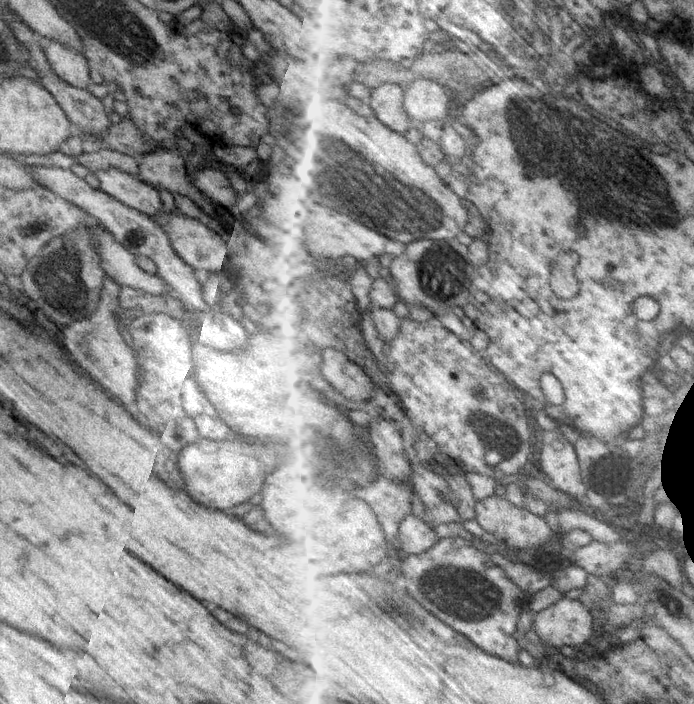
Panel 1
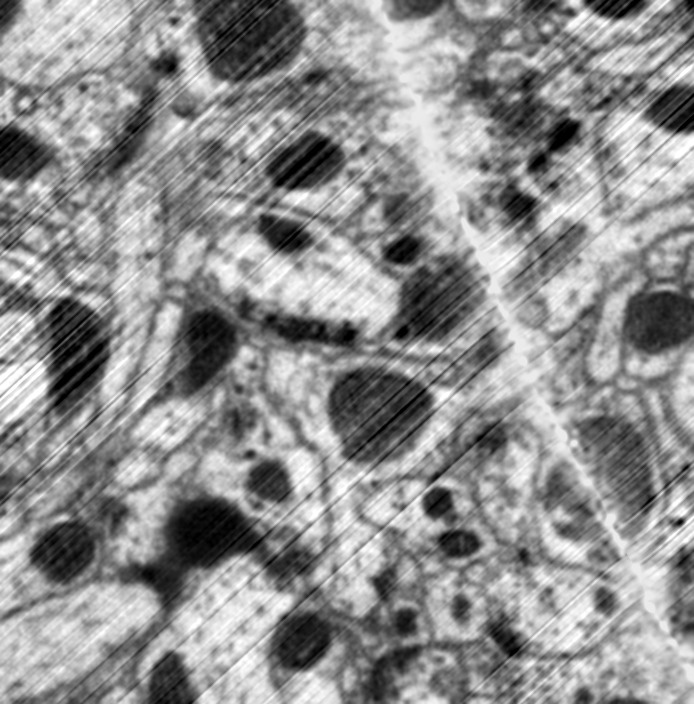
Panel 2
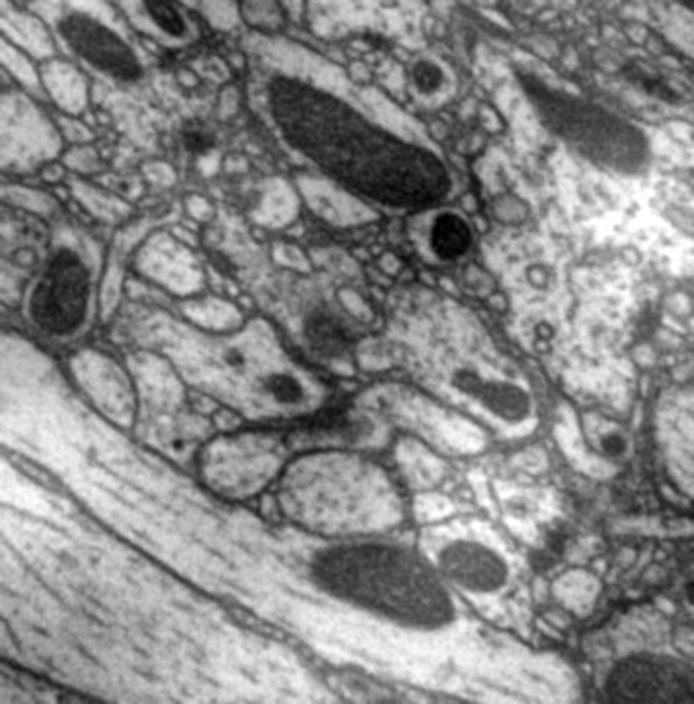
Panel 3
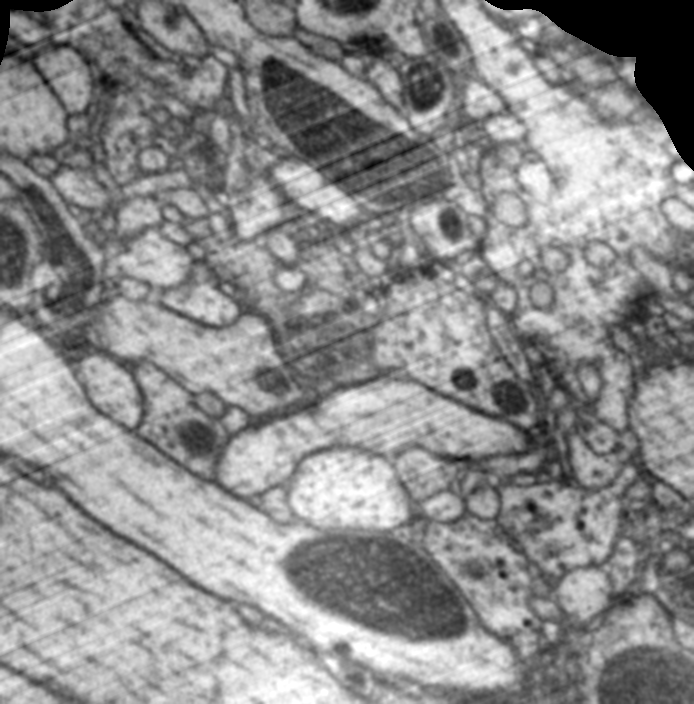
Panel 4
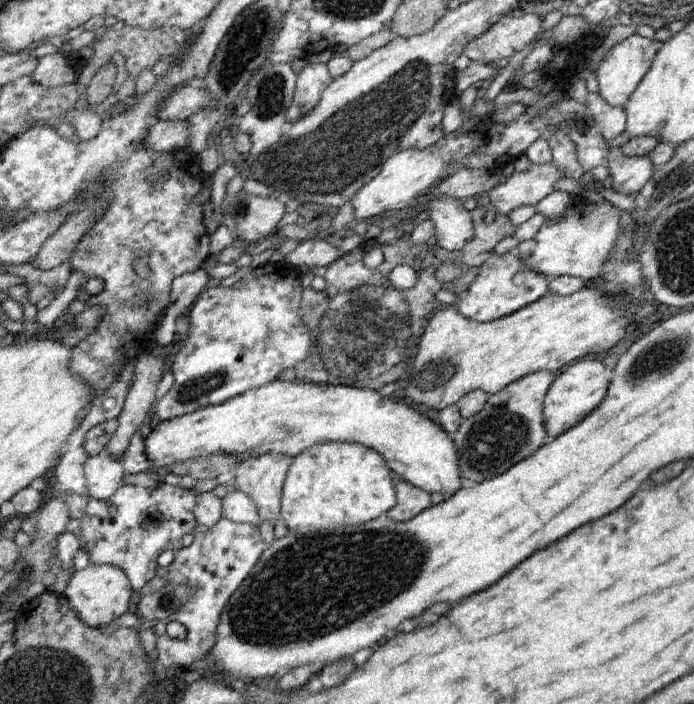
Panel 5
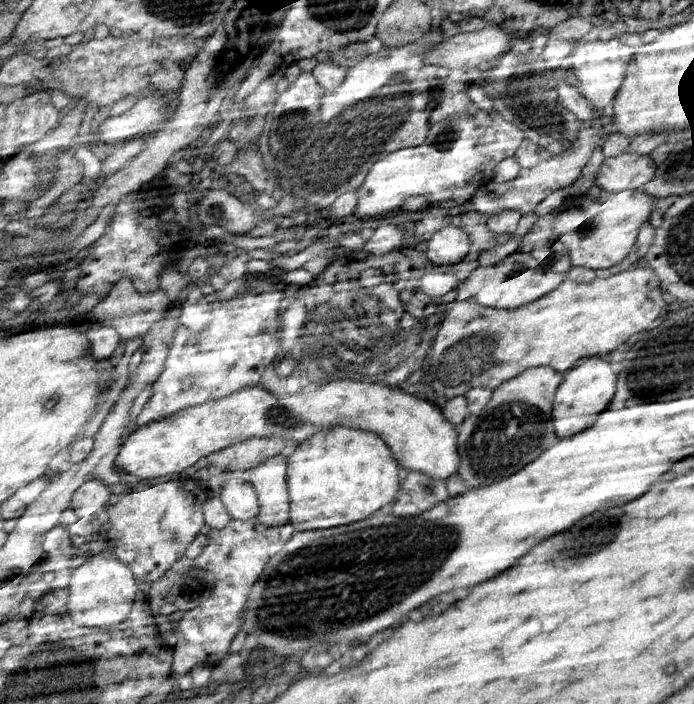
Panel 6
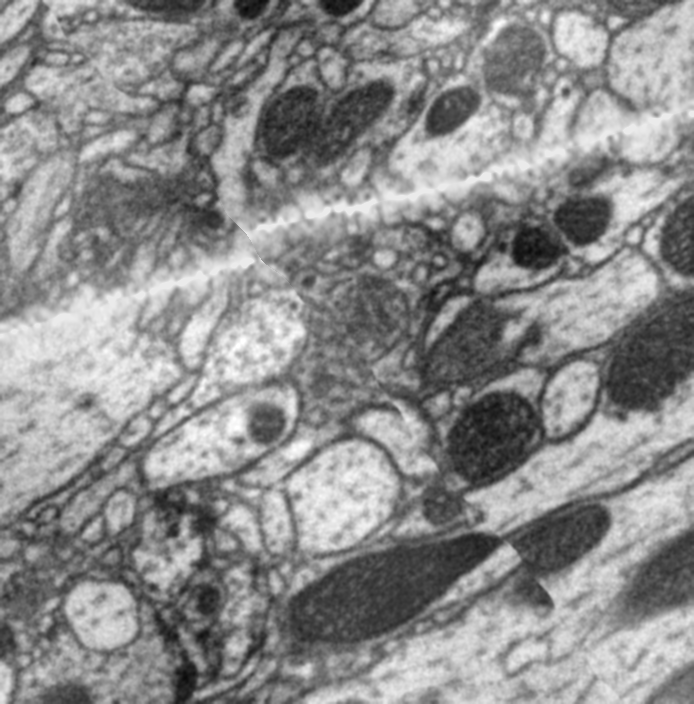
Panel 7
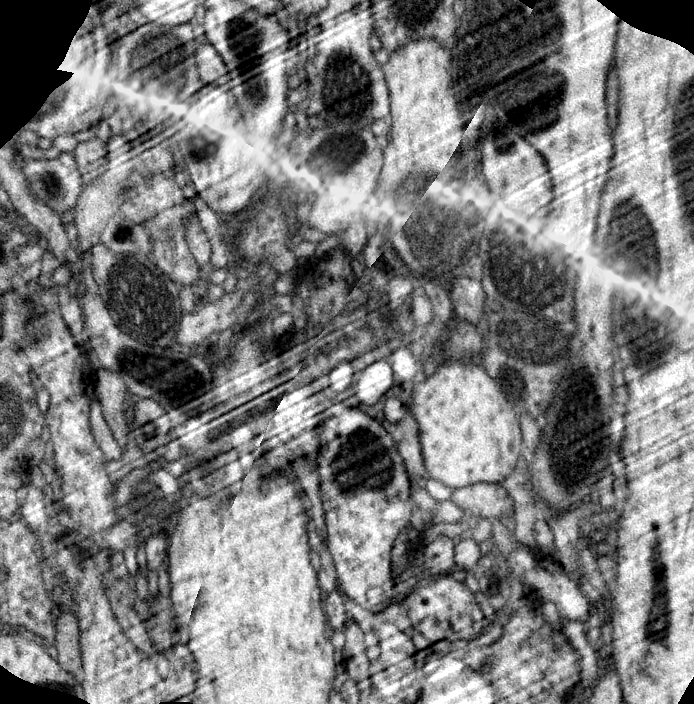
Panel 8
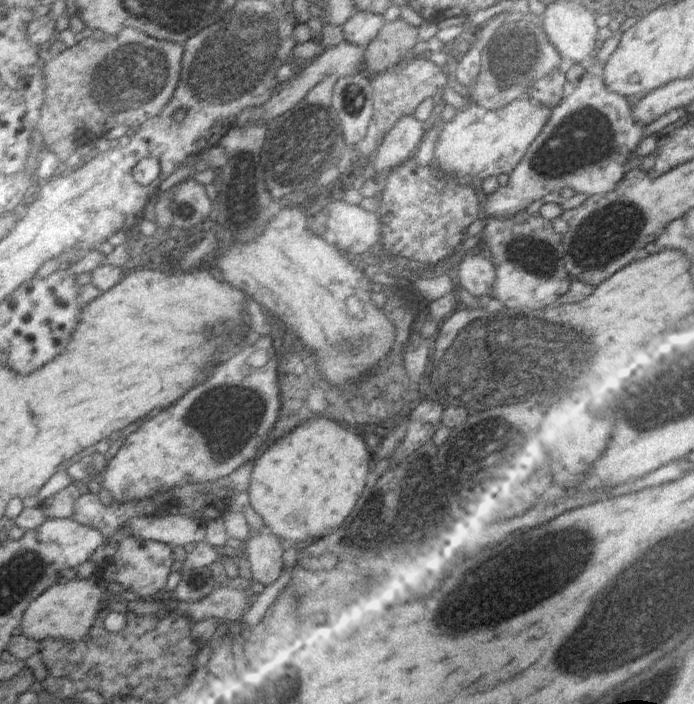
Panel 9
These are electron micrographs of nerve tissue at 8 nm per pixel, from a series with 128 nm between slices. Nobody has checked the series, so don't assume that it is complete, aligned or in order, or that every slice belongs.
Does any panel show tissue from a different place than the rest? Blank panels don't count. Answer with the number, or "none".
2

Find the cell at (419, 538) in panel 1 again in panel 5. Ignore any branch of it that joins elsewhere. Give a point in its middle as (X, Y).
(239, 507)

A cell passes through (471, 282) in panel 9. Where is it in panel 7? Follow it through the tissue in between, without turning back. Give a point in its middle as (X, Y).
(467, 233)

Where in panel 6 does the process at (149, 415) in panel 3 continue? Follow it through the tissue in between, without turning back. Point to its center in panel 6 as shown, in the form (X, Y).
(517, 427)

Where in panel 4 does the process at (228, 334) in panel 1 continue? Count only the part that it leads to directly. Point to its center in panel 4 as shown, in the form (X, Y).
(198, 298)

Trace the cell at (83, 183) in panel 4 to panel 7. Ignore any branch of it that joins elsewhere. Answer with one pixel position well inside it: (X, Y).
(647, 141)

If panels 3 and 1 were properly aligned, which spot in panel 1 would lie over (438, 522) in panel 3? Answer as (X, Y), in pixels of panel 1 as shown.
(431, 552)

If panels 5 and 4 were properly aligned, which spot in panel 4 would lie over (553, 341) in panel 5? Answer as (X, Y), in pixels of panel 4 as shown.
(140, 341)

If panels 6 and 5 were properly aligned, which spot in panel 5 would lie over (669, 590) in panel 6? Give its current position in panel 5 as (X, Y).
(656, 598)

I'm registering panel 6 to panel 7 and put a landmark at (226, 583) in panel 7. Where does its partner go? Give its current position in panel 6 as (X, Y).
(218, 566)

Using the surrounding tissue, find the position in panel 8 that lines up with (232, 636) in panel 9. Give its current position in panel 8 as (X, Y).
(556, 566)

